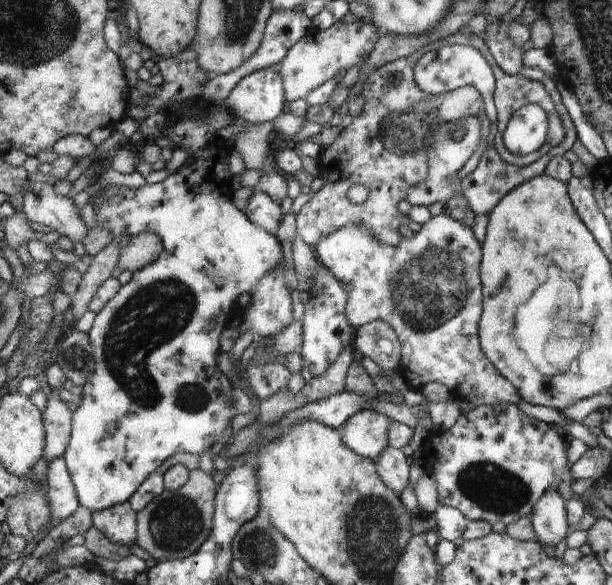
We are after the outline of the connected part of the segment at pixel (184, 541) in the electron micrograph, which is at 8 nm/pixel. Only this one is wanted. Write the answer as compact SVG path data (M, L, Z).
M200 468L189 473L188 482L179 489L165 490L161 495L152 499L139 512L139 546L146 550L151 557L160 562L182 560L198 552L198 549L208 540L212 530L212 513L214 513L214 491L216 483Z

